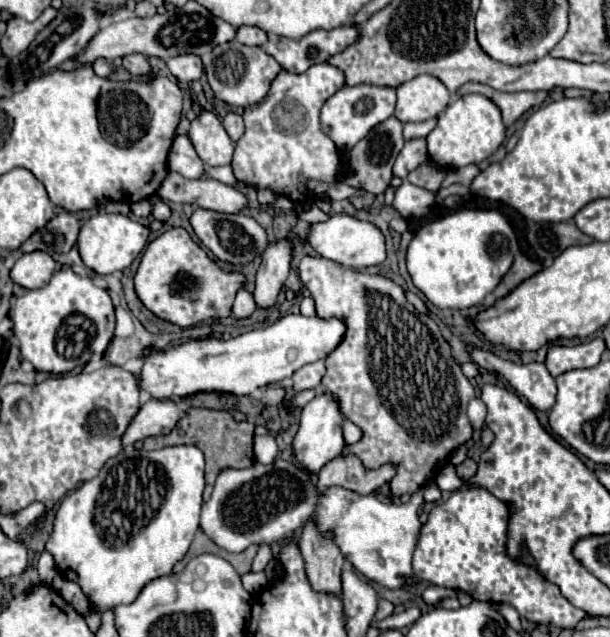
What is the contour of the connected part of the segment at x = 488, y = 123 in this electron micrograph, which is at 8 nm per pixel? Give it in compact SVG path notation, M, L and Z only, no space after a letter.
M464 94L460 98L454 98L446 110L438 116L436 128L428 134L428 156L430 160L444 168L444 170L456 170L468 164L480 164L482 160L490 158L498 146L504 142L504 124L498 106L480 96L480 94Z

